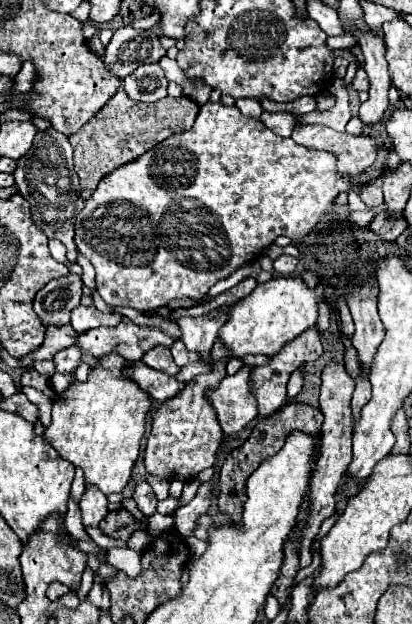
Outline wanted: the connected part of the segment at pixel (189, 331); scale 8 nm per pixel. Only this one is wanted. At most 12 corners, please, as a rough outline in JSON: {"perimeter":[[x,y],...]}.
{"perimeter":[[182,317],[182,341],[194,353],[210,353],[228,317]]}

